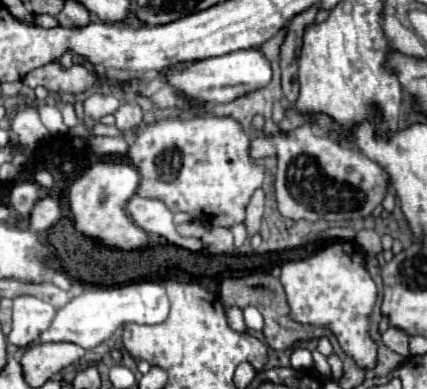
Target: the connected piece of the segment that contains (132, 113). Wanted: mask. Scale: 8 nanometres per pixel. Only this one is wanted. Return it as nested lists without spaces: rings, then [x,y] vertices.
[[[122,104],[114,114],[114,118],[116,118],[116,126],[122,132],[134,130],[142,124],[142,108],[138,104]]]

